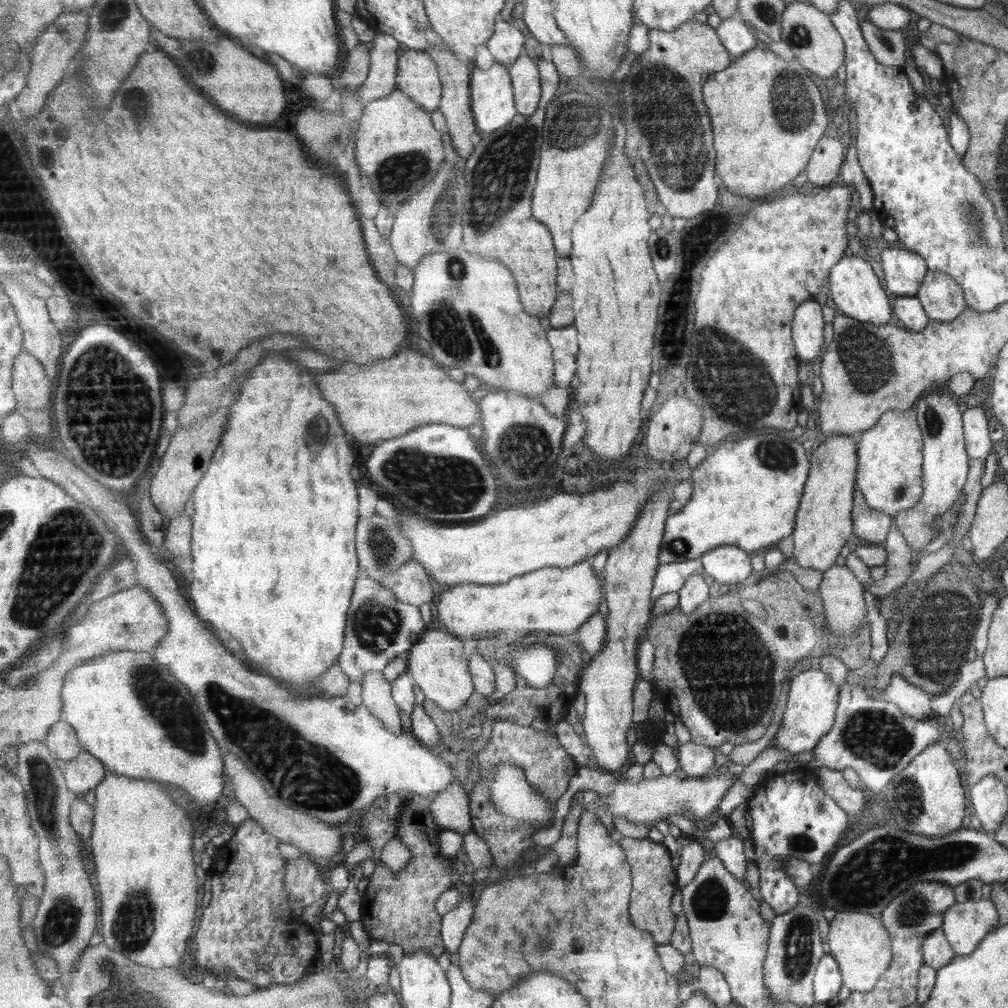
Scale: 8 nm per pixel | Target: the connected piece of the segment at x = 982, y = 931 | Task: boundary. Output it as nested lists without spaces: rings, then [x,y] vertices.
[[[990,900],[954,903],[944,911],[940,931],[955,955],[968,955],[981,939],[999,926],[995,908]]]

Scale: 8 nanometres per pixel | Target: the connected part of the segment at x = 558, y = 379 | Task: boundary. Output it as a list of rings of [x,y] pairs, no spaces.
[[[551,328],[548,339],[553,347],[555,386],[571,391],[577,383],[577,355],[580,351],[578,328]]]

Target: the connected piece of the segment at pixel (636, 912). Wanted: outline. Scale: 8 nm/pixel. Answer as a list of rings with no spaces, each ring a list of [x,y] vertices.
[[[623,837],[619,841],[628,854],[629,865],[633,870],[633,892],[630,899],[630,914],[633,925],[649,931],[658,945],[670,944],[675,928],[675,914],[671,910],[671,900],[677,892],[677,874],[671,864],[669,850],[663,844],[650,839]]]

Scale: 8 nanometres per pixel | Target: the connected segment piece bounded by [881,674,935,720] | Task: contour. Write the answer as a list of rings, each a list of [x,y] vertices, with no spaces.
[[[893,674],[889,684],[881,692],[881,698],[896,704],[903,715],[913,717],[915,720],[929,720],[935,715],[929,707],[932,696],[909,684],[899,675]]]

